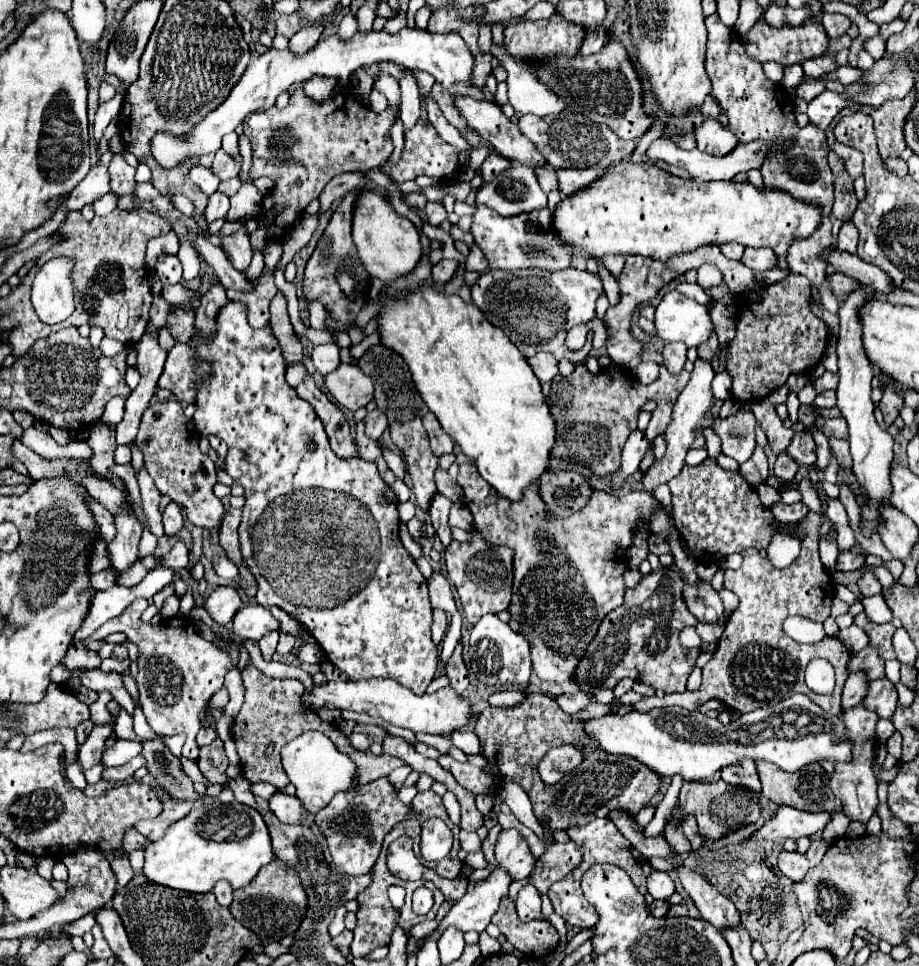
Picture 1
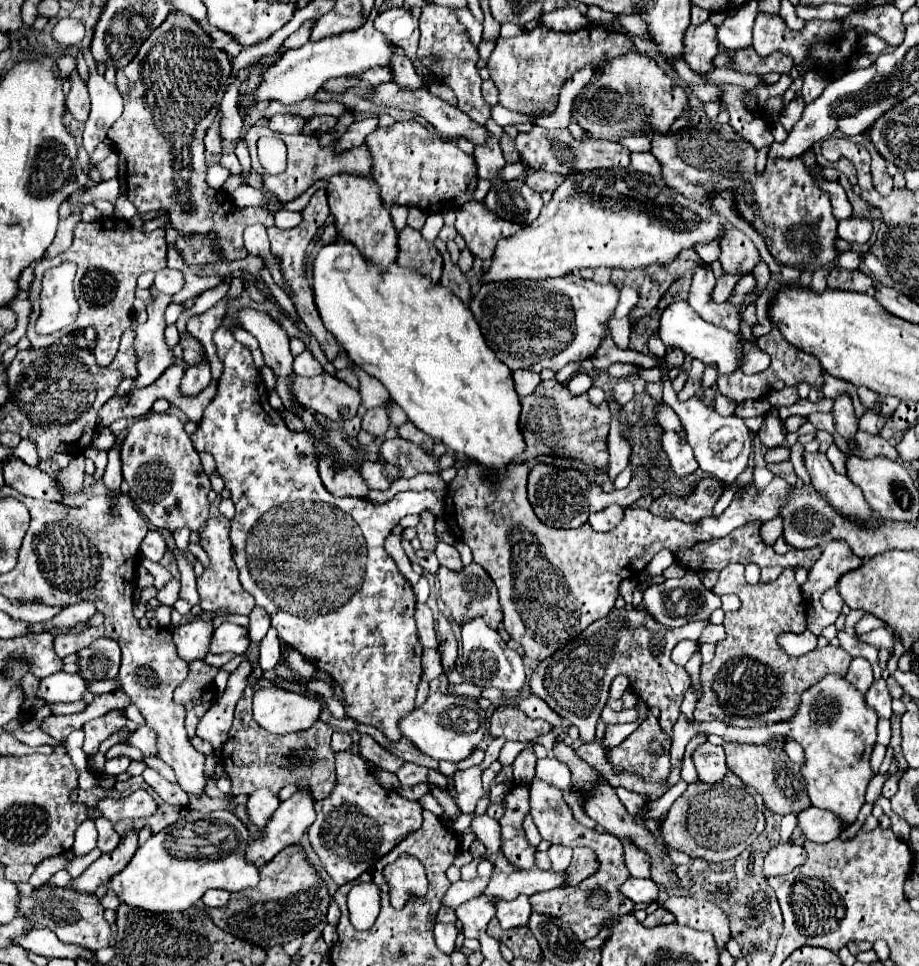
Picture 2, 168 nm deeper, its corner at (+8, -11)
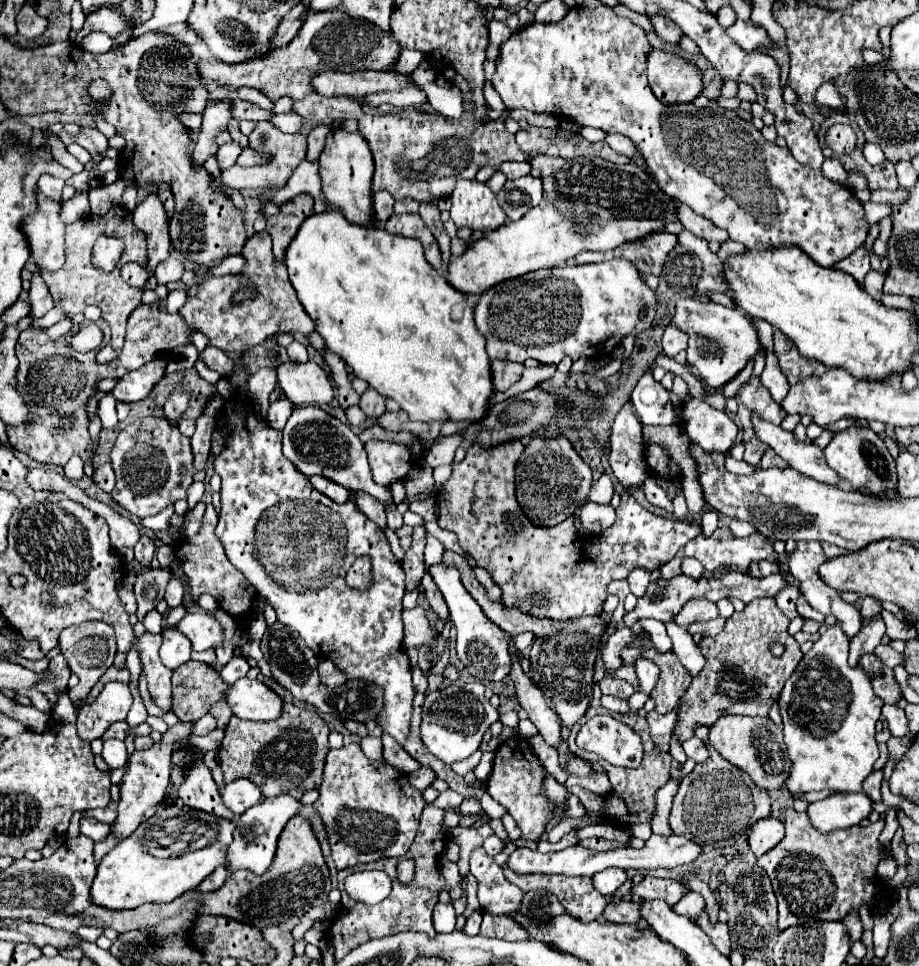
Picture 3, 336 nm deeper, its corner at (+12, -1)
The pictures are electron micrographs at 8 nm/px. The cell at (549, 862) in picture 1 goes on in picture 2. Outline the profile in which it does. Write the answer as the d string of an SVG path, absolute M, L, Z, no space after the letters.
M576 847L572 855L572 863L568 867L568 883L566 885L578 885L582 879L590 877L596 871L594 867L594 853L586 847Z

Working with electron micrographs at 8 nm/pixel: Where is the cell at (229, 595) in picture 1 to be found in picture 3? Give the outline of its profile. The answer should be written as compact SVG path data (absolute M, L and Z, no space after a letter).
M168 627L164 631L164 641L160 647L162 663L174 671L176 667L180 667L182 663L186 663L190 659L190 653L192 653L190 641L178 629Z

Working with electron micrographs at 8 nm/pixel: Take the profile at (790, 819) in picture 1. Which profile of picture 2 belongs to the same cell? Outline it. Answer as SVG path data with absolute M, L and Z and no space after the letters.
M810 807L798 815L798 827L802 831L802 837L814 843L828 843L836 839L842 831L840 819L836 819L830 811Z

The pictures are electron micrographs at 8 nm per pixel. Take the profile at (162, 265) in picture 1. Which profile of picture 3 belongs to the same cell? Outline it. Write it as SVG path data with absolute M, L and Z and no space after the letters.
M168 257L154 269L154 277L156 277L158 285L176 283L176 281L180 281L182 273L184 273L184 265L180 263L178 257Z

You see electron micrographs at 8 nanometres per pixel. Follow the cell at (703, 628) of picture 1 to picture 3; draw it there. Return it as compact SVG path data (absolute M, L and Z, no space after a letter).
M702 725L696 727L694 735L708 745L710 759L706 763L698 763L692 773L688 773L674 797L674 805L670 811L670 827L674 835L682 835L702 847L706 845L732 845L736 837L746 835L750 827L770 815L770 797L768 791L760 789L748 773L736 769L732 763L720 757L716 749L708 742L708 728Z

